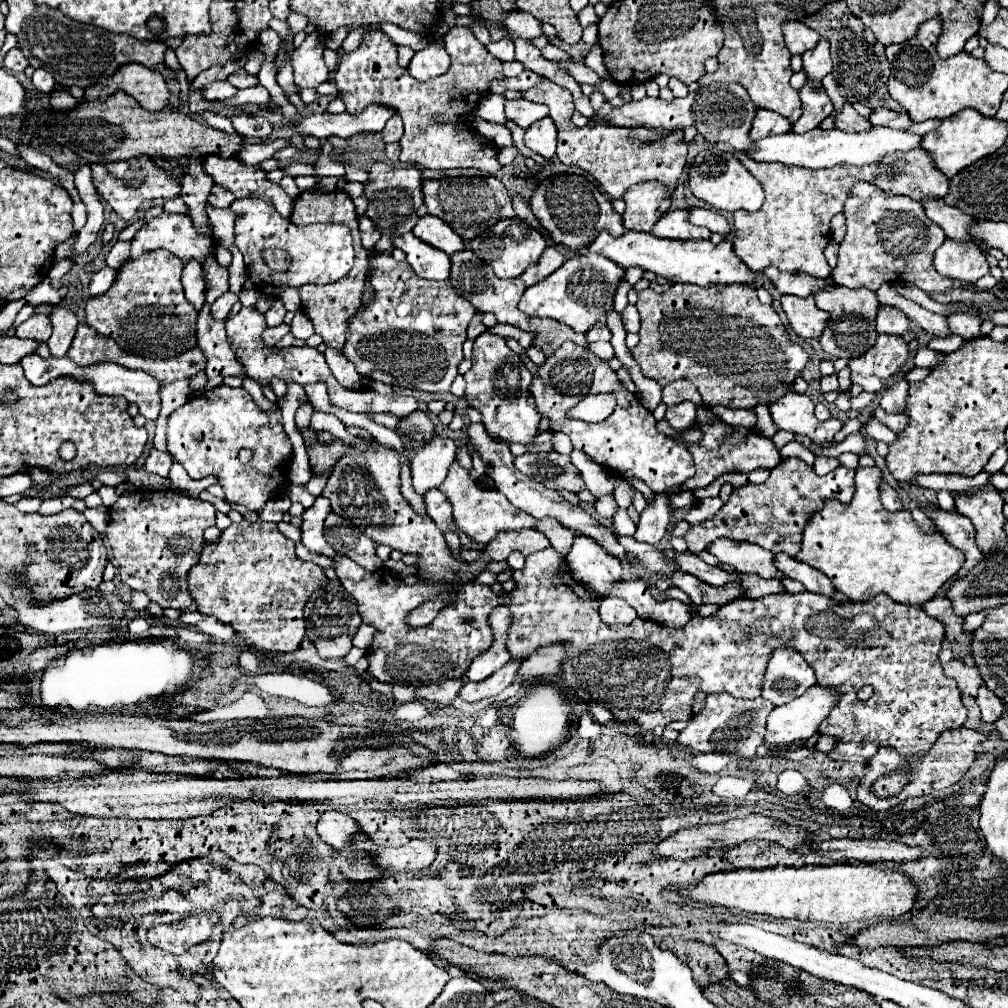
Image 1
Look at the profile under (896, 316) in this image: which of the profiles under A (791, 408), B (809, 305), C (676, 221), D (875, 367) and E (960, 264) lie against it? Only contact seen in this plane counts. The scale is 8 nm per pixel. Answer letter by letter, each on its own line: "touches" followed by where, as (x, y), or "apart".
A: apart
B: apart
C: apart
D: touches (889, 334)
E: apart

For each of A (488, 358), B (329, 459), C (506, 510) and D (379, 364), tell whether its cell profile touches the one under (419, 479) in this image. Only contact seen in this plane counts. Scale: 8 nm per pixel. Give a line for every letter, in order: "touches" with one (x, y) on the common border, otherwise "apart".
A: apart
B: apart
C: touches (446, 475)
D: apart

